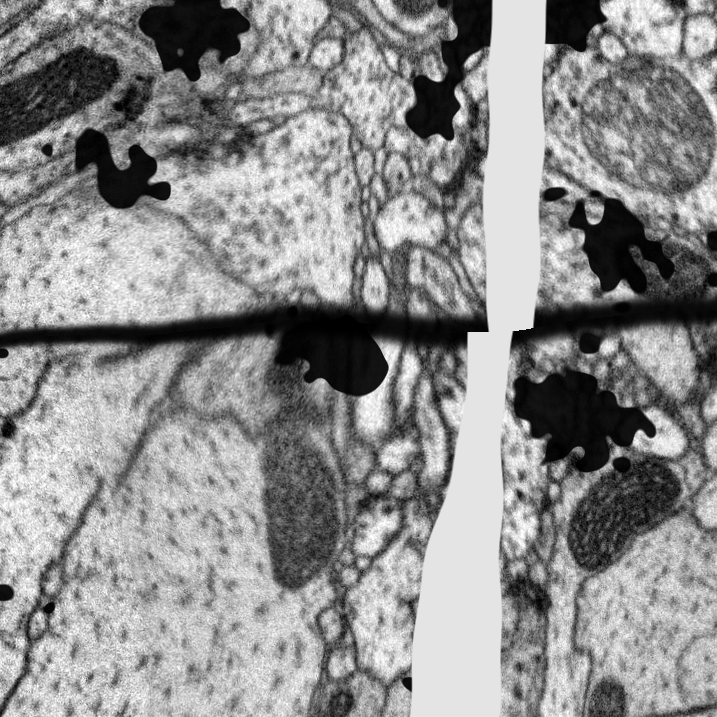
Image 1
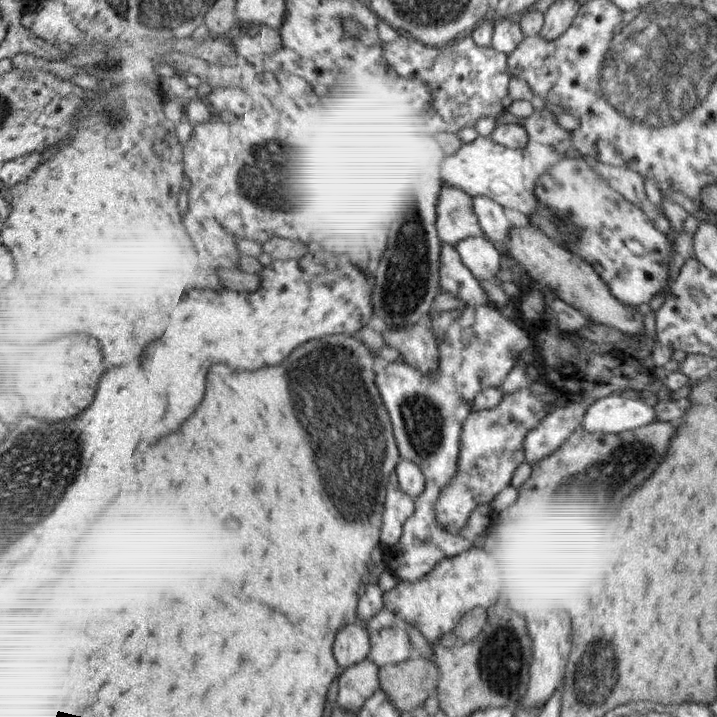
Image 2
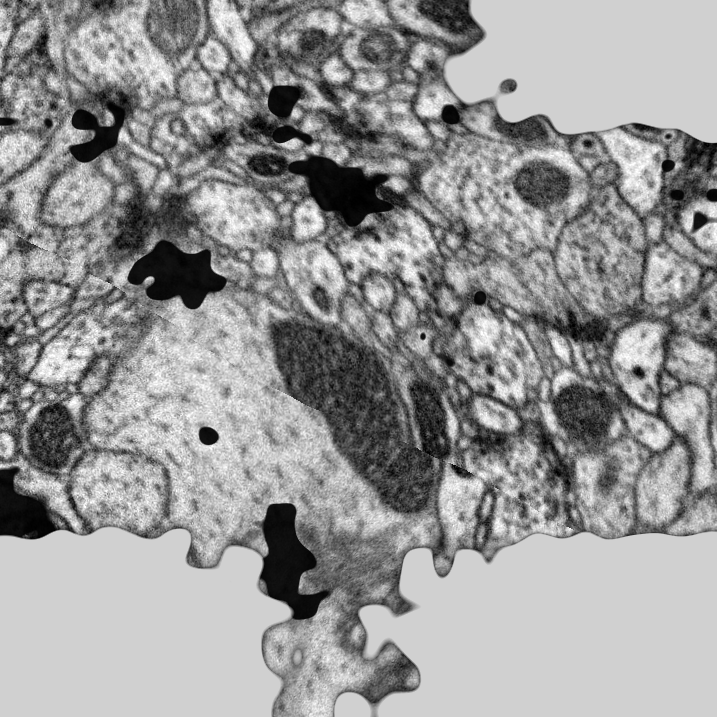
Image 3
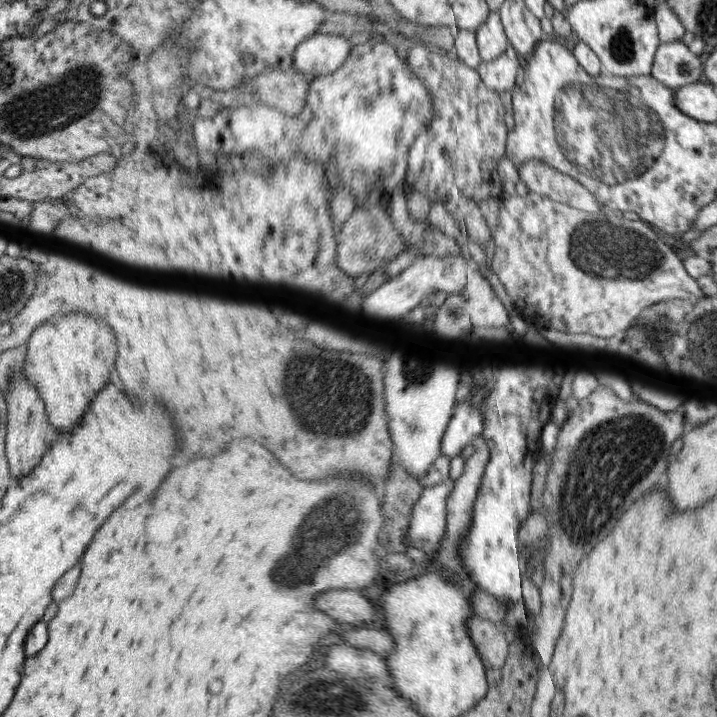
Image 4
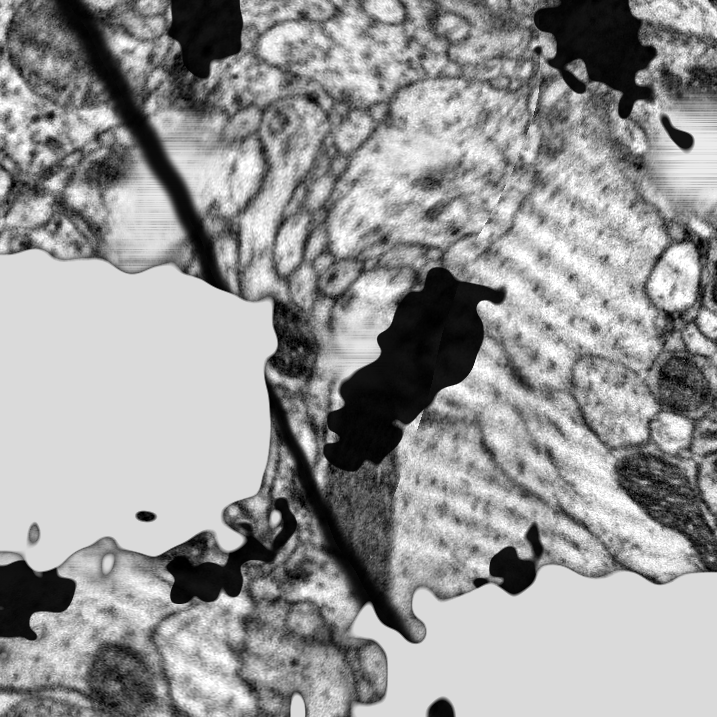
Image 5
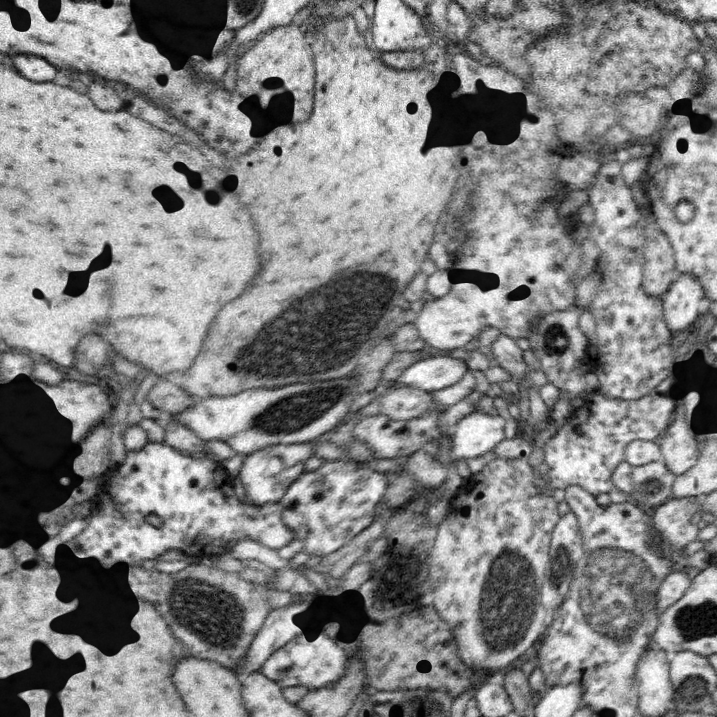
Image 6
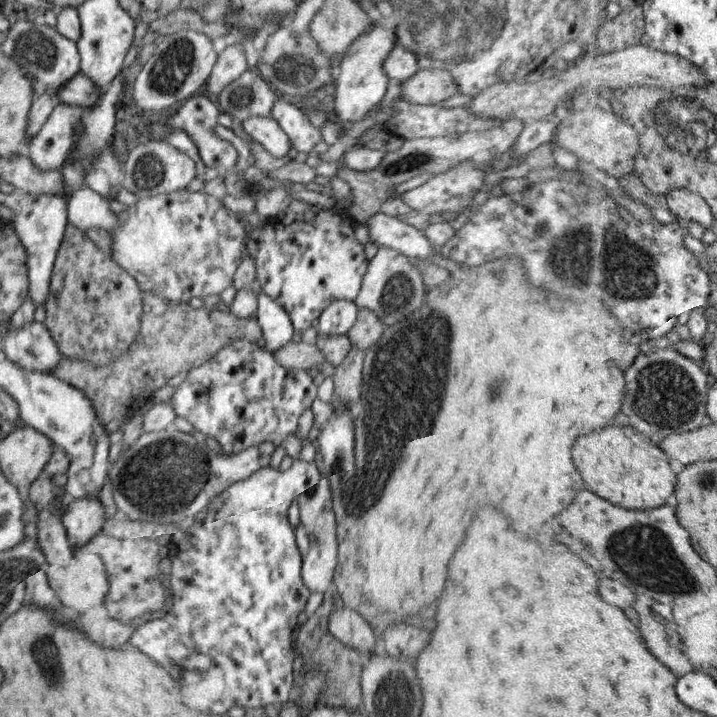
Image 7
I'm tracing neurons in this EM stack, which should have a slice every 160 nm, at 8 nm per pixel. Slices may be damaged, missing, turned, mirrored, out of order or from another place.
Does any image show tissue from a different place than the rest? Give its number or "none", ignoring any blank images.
none

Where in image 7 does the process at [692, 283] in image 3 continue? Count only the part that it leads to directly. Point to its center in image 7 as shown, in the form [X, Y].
[30, 348]

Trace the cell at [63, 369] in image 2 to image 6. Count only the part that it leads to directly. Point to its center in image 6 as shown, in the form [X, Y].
[280, 71]

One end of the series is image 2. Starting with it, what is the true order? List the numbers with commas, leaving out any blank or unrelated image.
2, 5, 1, 4, 6, 3, 7

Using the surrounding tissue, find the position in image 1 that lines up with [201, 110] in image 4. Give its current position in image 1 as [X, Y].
[234, 105]

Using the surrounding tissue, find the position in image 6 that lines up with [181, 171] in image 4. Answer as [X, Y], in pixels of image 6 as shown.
[566, 163]

